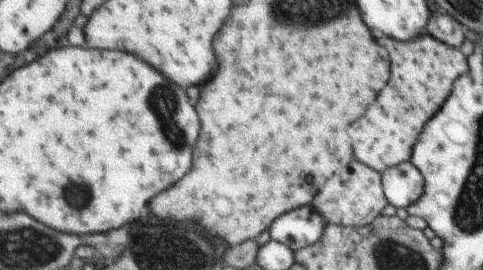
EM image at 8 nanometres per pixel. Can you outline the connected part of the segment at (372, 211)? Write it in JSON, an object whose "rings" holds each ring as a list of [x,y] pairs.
{"rings":[[[352,161],[348,167],[336,171],[326,185],[314,195],[310,205],[314,211],[322,215],[322,219],[328,224],[340,224],[348,228],[370,225],[382,213],[382,209],[388,205],[382,187],[381,173],[375,169],[362,165],[360,161]]]}

